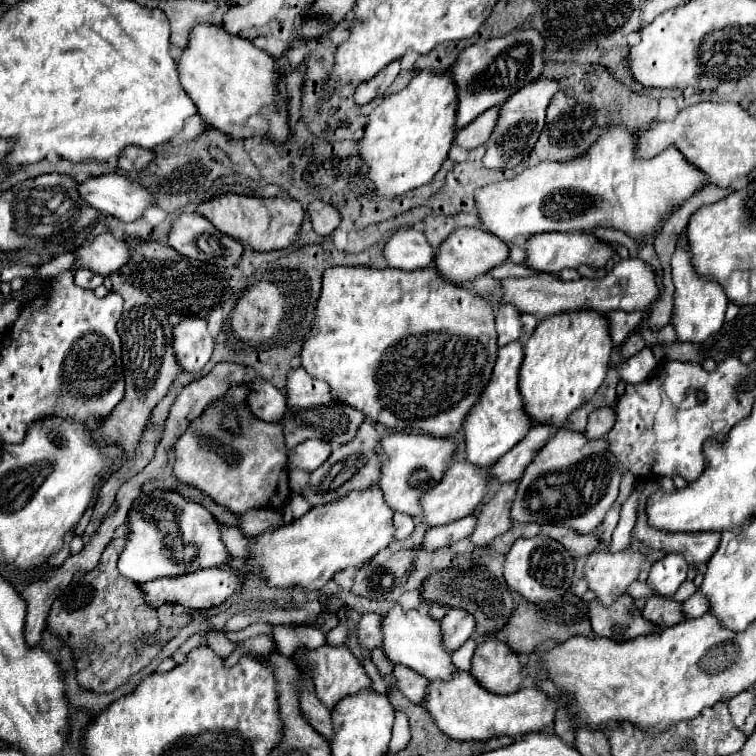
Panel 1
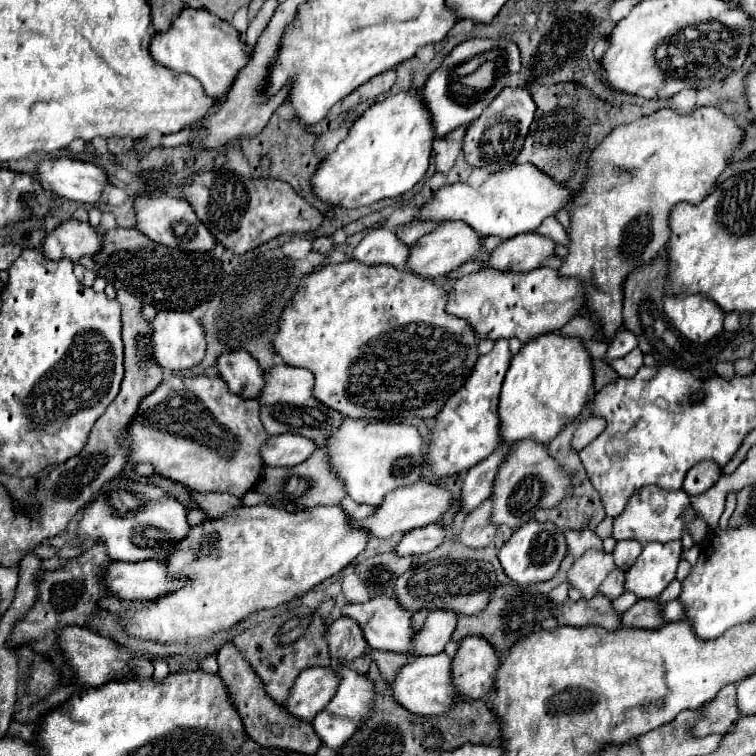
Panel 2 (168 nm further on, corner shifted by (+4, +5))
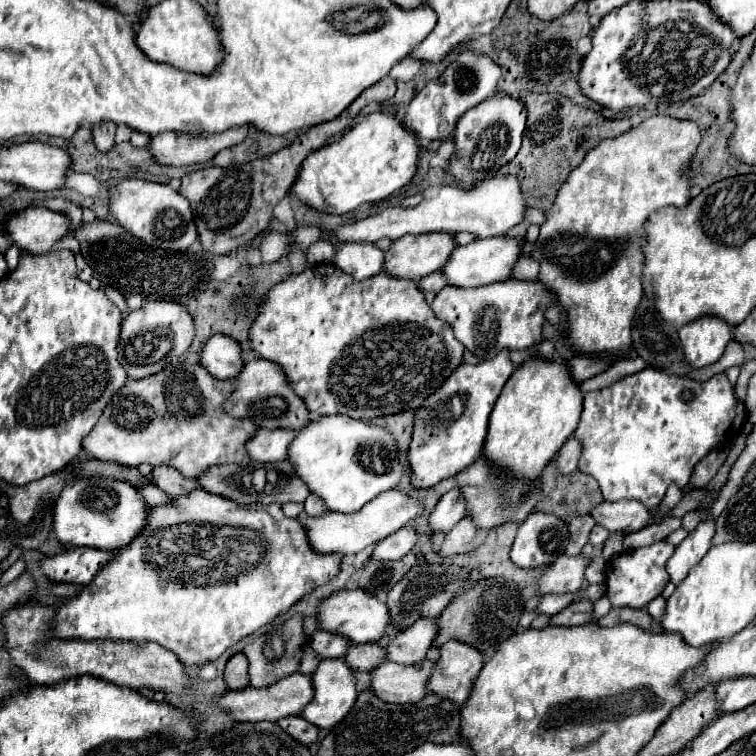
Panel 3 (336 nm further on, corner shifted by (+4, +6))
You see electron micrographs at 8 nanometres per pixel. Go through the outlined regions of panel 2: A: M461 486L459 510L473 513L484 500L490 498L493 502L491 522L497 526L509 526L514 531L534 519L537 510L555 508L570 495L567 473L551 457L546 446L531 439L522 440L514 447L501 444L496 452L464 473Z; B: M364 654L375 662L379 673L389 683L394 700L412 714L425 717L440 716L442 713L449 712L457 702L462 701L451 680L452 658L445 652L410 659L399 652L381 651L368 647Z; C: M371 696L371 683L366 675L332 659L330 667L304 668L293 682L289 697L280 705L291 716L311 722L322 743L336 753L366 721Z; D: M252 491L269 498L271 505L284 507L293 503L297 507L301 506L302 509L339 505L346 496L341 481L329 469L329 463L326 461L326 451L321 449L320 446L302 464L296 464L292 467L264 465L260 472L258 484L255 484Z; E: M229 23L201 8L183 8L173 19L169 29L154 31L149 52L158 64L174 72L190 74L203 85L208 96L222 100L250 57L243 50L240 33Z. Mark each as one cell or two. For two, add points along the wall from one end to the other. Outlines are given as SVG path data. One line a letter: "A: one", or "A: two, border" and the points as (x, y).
A: two, border (512, 447), (502, 455), (501, 461), (497, 466), (496, 474), (492, 479), (490, 497)
B: two, border (410, 661), (395, 674), (389, 683)
C: two, border (330, 666), (330, 669), (337, 677), (336, 690), (330, 700), (312, 718), (312, 721)
D: one
E: one

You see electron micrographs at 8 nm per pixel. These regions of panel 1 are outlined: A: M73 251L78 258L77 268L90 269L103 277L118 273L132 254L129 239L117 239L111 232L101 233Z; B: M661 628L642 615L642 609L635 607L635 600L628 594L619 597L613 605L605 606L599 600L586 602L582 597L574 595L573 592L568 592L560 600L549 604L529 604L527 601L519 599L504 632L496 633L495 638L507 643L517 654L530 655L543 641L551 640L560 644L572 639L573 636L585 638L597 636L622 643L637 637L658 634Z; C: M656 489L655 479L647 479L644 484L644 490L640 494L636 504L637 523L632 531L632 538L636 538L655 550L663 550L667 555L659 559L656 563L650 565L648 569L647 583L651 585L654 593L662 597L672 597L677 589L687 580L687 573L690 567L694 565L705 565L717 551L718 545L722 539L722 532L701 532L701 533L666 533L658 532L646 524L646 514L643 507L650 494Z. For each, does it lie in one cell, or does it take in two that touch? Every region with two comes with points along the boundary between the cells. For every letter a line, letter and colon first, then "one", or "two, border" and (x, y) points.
A: one
B: two, border (588, 602), (587, 615), (590, 627), (596, 635)
C: two, border (667, 553), (669, 551), (677, 552), (690, 566)

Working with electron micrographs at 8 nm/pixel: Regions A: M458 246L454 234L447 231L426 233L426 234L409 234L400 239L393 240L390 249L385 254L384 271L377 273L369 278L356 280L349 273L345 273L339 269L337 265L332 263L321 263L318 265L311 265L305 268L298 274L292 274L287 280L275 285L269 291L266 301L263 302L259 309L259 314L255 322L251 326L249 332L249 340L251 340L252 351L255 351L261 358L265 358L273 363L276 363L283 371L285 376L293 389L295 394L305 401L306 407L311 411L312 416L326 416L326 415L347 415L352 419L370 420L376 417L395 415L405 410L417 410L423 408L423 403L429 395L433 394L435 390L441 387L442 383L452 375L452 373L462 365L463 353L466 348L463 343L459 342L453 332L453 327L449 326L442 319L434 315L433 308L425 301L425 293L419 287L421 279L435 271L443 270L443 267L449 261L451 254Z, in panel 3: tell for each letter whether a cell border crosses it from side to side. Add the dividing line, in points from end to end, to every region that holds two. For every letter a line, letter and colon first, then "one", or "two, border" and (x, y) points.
A: two, border (384, 270), (390, 275), (409, 278), (417, 283)

